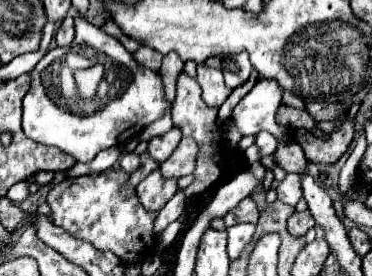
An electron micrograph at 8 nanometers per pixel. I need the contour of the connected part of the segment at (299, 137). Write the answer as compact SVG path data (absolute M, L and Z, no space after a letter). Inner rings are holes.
M340 116L338 122L342 124L328 138L320 138L308 130L294 130L292 140L300 142L310 162L336 162L346 152L354 134L354 120L346 120L346 116Z

